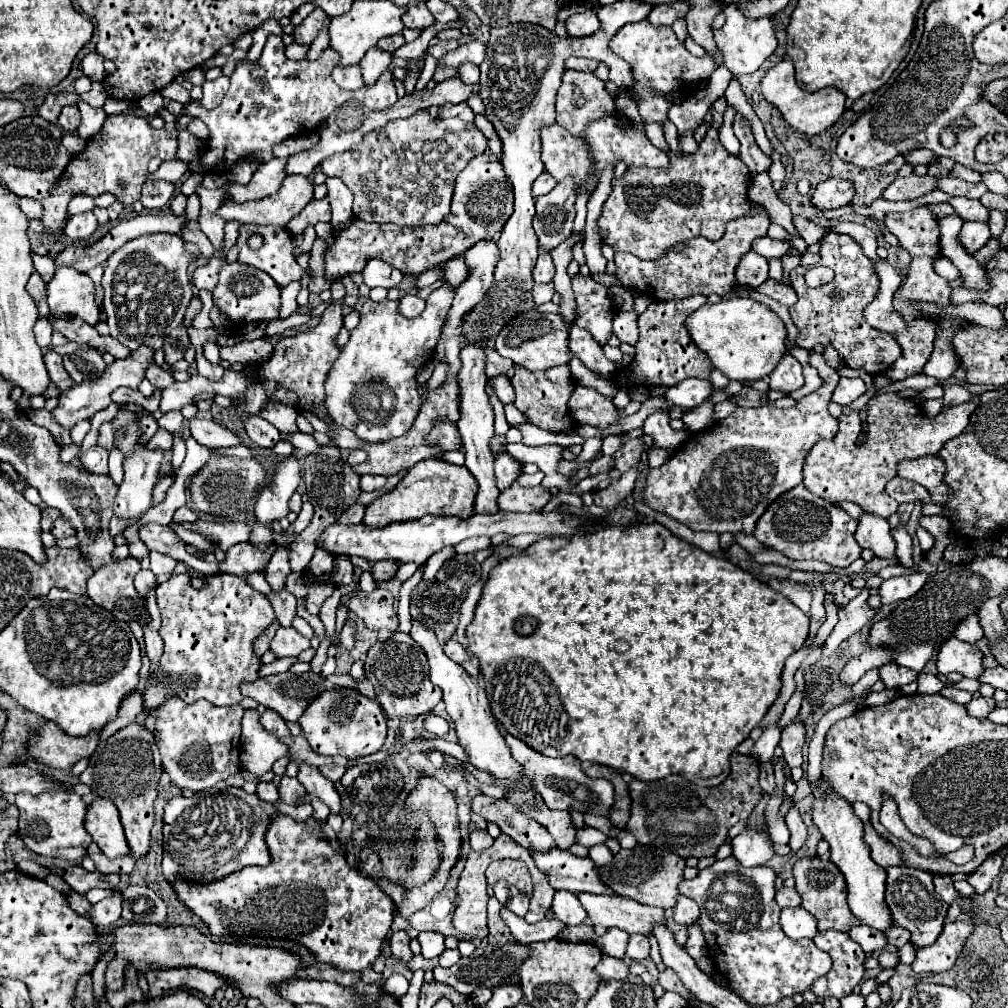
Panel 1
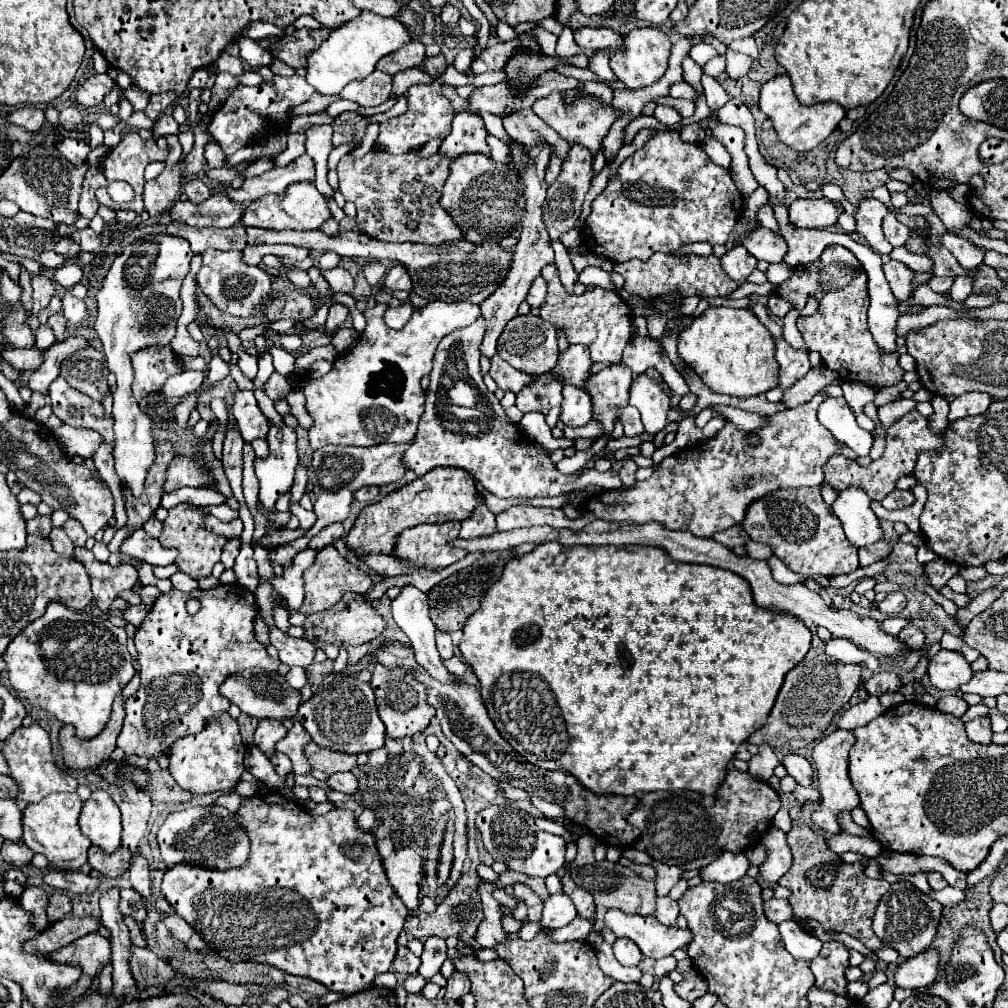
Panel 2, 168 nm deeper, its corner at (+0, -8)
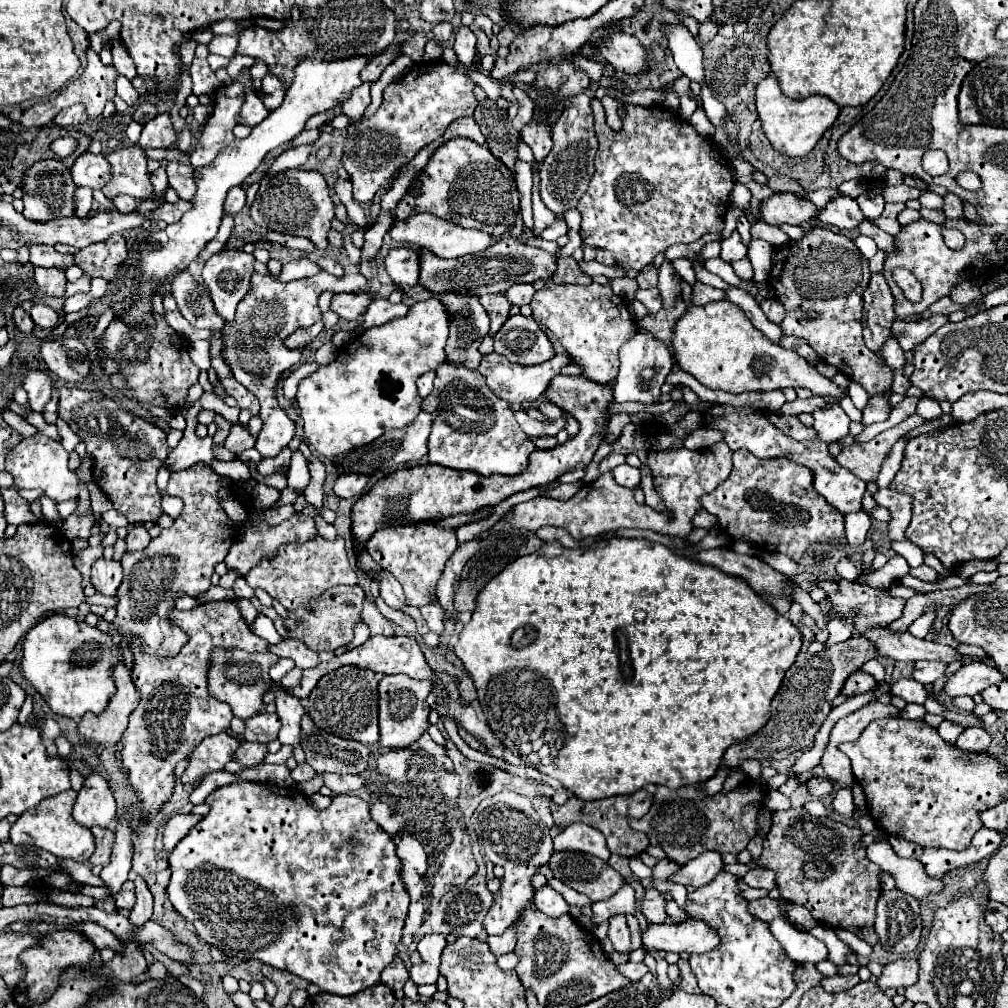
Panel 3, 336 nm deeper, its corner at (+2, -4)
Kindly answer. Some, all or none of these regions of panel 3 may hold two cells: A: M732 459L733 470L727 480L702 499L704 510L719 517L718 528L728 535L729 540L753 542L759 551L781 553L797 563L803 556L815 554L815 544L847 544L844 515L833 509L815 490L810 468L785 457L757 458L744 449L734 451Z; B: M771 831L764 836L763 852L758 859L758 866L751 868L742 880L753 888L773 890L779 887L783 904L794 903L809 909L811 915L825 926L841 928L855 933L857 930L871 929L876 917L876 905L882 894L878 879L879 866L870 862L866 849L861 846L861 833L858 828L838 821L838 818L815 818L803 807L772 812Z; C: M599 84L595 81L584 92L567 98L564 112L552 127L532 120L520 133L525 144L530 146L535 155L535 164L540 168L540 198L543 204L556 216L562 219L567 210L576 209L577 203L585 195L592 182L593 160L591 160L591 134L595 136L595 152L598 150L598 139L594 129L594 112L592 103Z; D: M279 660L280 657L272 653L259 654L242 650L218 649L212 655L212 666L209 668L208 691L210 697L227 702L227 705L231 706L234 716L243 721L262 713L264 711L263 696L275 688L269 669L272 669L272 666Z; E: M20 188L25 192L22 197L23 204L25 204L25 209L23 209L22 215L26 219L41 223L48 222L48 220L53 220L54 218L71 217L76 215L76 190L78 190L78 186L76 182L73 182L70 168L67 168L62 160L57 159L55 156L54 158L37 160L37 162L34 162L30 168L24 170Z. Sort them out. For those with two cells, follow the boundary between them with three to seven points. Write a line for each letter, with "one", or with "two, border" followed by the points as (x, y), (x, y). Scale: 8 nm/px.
A: one
B: two, border (758, 866), (766, 866), (775, 872), (776, 886)
C: two, border (550, 127), (552, 146), (548, 151), (545, 161), (538, 165)
D: one
E: one

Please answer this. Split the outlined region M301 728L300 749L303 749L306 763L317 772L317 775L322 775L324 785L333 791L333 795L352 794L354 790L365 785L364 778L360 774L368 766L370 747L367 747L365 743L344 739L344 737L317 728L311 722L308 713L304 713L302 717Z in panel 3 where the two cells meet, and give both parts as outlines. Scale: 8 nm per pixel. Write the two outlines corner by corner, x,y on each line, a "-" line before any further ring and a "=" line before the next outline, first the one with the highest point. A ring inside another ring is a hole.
308,713
301,720
301,747
307,764
317,772
360,775
367,768
370,747
317,728
=
324,773
323,783
333,791
333,795
347,794
358,790
365,785
364,778
360,775
339,775
337,773

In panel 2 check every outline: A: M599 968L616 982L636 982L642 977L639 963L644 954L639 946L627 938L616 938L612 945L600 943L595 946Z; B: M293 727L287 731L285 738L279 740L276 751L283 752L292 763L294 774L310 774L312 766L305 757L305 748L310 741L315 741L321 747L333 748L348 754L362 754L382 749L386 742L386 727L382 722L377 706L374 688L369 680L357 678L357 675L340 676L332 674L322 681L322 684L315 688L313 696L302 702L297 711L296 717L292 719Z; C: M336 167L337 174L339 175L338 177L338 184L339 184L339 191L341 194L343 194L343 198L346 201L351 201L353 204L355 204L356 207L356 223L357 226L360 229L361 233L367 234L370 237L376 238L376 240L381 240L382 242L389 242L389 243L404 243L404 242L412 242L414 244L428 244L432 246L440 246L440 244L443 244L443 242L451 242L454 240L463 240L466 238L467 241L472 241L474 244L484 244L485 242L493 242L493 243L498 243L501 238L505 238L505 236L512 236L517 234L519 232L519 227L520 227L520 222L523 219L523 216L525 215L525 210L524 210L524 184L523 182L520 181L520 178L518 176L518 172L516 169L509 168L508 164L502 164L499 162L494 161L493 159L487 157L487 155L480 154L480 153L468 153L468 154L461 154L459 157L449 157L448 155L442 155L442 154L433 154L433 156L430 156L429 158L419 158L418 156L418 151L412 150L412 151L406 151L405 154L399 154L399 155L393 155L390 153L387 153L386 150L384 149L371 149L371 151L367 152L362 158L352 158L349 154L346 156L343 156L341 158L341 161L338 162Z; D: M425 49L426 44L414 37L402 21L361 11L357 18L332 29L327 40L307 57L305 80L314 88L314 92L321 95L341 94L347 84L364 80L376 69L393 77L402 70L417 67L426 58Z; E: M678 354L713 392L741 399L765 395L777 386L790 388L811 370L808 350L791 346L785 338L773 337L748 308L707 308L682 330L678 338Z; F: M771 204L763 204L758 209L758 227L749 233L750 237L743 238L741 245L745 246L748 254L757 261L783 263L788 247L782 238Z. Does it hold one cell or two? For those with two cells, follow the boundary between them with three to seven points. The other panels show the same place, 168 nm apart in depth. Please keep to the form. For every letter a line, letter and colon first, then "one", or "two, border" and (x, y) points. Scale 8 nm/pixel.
A: two, border (612, 945), (613, 955), (623, 965), (638, 966)
B: two, border (296, 717), (304, 729), (312, 740)
C: two, border (453, 158), (450, 161), (449, 172), (442, 186), (438, 203), (465, 237)
D: two, border (413, 36), (407, 43), (387, 53), (375, 65), (376, 68)
E: two, border (774, 337), (774, 357), (779, 366), (778, 385)
F: two, border (758, 225), (768, 227), (781, 236)

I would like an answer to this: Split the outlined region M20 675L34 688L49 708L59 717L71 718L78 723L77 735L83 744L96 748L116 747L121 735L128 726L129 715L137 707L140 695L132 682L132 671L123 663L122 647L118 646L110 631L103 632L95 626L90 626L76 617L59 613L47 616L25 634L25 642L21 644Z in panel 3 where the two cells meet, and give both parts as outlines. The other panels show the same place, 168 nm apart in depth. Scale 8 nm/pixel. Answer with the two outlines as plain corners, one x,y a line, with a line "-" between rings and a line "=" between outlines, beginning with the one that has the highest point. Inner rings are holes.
59,613
47,616
25,634
25,642
21,644
22,657
20,658
20,675
34,688
49,708
59,717
81,720
85,714
92,713
100,716
105,712
107,705
112,703
117,687
113,681
113,671
123,660
122,647
118,646
110,631
103,632
95,626
90,626
76,617
=
123,661
113,671
113,681
117,691
105,712
100,716
87,713
77,721
77,735
82,738
83,744
94,748
116,747
128,726
129,715
139,703
140,695
133,685
132,671
126,668

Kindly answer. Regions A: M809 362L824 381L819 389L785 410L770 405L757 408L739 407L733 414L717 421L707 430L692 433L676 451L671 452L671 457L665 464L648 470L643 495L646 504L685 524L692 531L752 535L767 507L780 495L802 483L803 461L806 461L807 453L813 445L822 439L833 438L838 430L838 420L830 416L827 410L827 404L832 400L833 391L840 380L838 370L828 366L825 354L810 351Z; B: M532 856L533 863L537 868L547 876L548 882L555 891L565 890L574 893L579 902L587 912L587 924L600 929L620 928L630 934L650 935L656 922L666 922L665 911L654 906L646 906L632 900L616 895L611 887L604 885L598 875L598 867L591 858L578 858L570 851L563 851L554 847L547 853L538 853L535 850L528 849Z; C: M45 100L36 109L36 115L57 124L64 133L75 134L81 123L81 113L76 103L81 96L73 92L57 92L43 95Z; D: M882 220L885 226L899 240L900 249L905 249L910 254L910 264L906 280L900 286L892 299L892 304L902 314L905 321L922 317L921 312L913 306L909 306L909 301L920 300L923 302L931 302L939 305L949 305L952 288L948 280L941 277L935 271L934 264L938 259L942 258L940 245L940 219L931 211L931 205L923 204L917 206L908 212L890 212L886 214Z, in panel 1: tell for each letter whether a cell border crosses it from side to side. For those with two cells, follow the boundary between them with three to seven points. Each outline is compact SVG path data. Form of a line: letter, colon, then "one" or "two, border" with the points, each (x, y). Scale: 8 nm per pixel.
A: one
B: two, border (576, 895), (579, 891), (615, 895)
C: two, border (75, 103), (65, 105), (60, 110), (56, 123)
D: one

